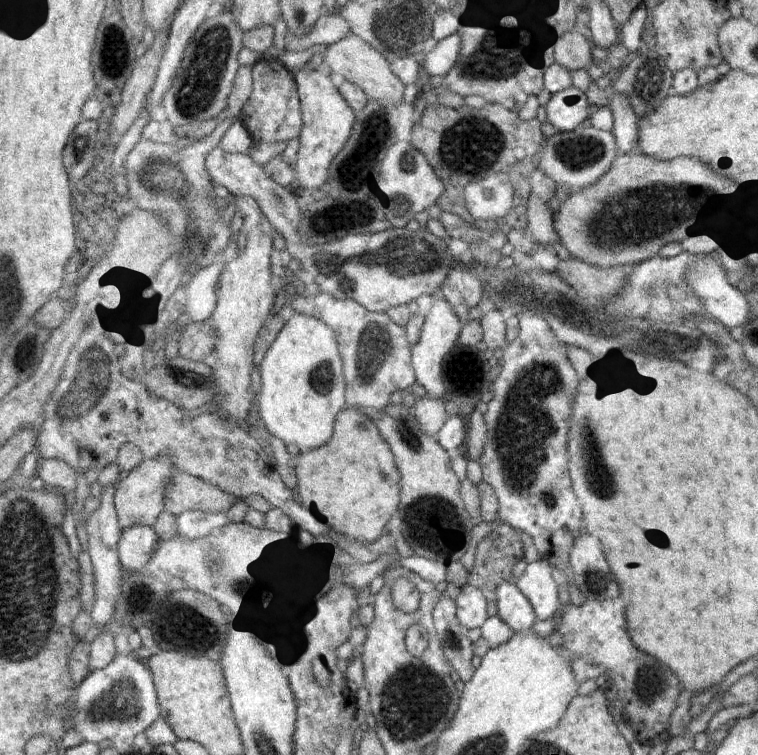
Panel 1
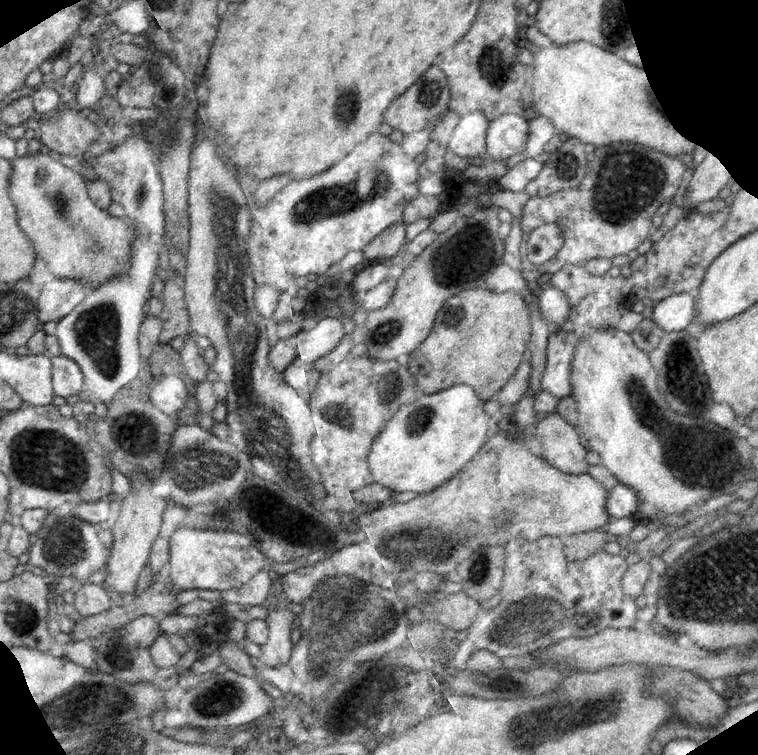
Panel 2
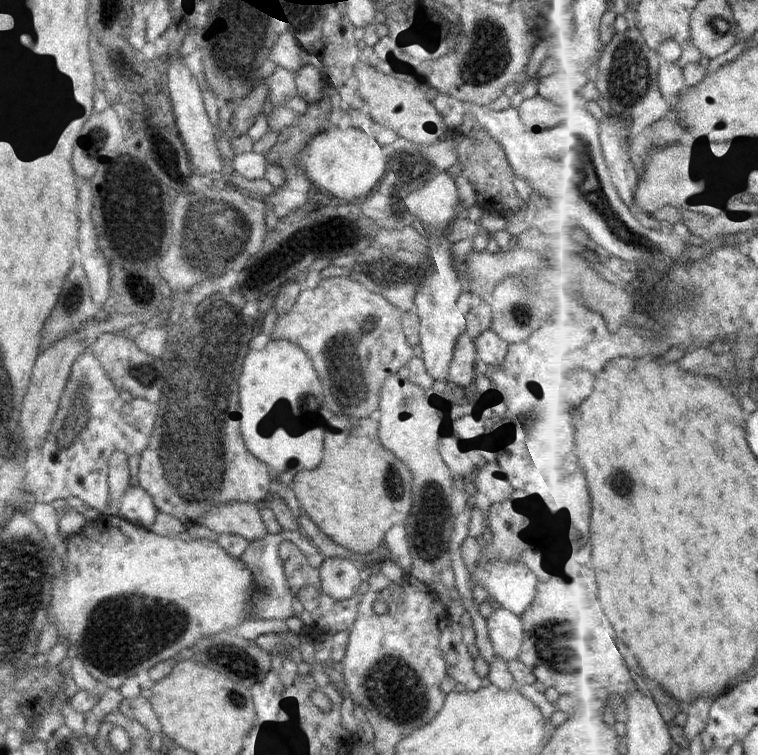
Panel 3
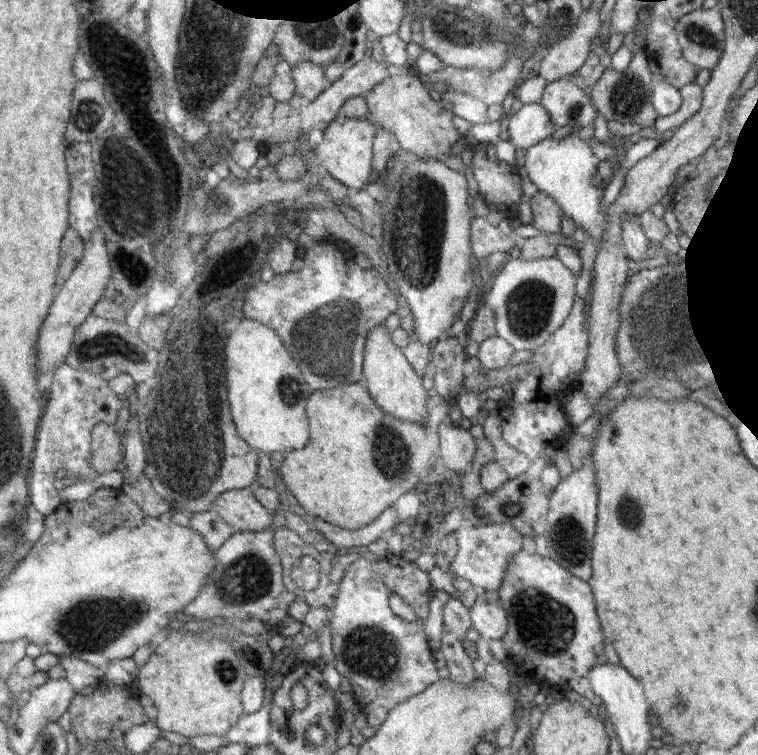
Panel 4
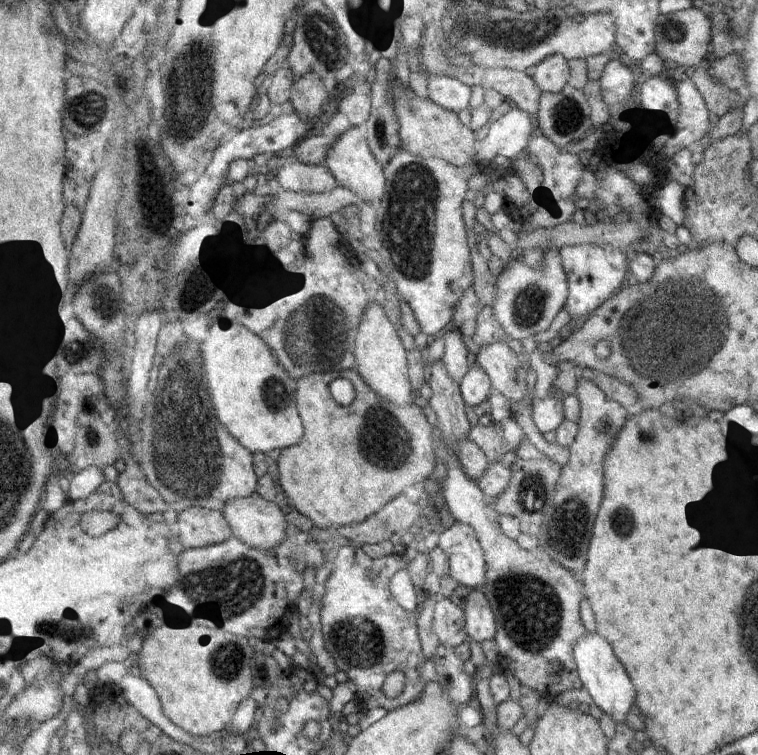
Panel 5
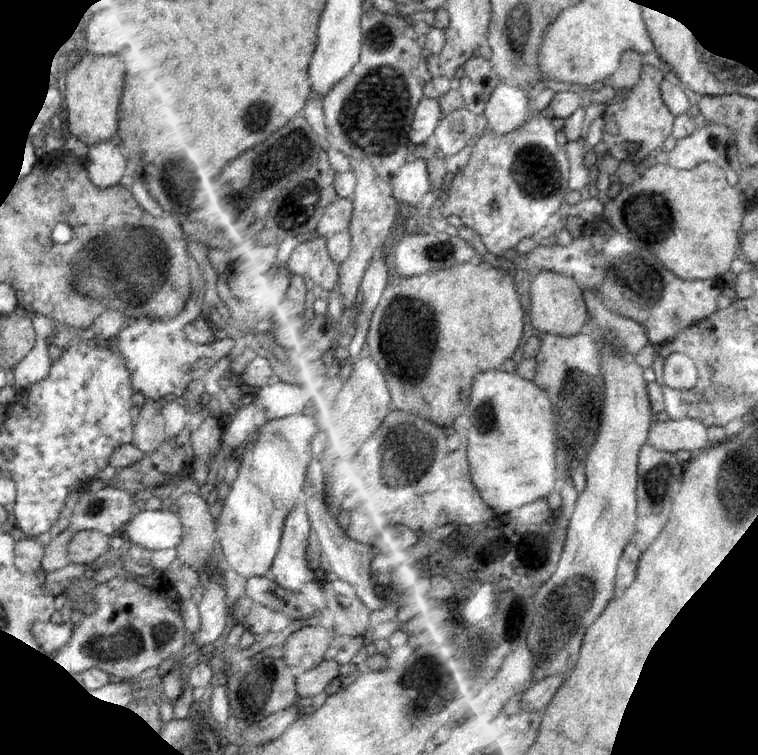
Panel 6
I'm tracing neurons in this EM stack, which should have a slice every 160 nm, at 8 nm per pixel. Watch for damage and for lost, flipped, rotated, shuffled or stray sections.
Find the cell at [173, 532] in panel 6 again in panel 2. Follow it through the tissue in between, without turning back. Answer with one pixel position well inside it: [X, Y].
[67, 376]

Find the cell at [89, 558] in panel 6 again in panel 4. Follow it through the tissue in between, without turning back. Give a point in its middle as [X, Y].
[562, 59]

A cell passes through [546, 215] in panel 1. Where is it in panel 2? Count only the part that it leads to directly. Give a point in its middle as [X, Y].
[174, 316]

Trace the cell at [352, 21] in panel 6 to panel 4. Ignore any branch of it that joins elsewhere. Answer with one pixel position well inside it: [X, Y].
[623, 696]

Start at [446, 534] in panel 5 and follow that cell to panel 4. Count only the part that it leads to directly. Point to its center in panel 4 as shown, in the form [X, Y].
[483, 551]

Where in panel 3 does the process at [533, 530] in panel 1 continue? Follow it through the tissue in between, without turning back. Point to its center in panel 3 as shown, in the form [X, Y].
[534, 431]

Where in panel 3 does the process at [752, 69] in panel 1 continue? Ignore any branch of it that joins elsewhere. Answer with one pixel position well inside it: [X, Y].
[714, 29]

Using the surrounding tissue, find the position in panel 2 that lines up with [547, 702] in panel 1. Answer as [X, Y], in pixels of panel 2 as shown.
[562, 55]

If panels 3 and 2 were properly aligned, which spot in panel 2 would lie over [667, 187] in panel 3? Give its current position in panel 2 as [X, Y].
[82, 227]

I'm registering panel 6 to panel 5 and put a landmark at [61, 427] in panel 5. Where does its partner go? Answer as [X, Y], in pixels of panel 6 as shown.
[674, 496]

